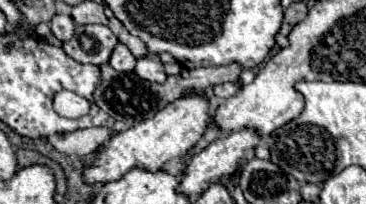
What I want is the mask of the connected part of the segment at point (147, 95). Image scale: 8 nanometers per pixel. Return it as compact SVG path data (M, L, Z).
M108 64L102 66L102 82L98 86L98 90L94 92L94 102L106 112L110 114L114 120L120 120L128 126L152 118L158 110L166 108L168 104L176 102L178 98L186 96L186 94L200 94L206 88L212 88L216 84L224 84L224 82L236 82L240 76L242 68L238 64L234 66L218 66L218 68L194 68L188 70L184 68L180 74L176 76L168 76L164 84L152 84L148 80L140 80L138 74L134 72L116 72L114 68L110 68Z

